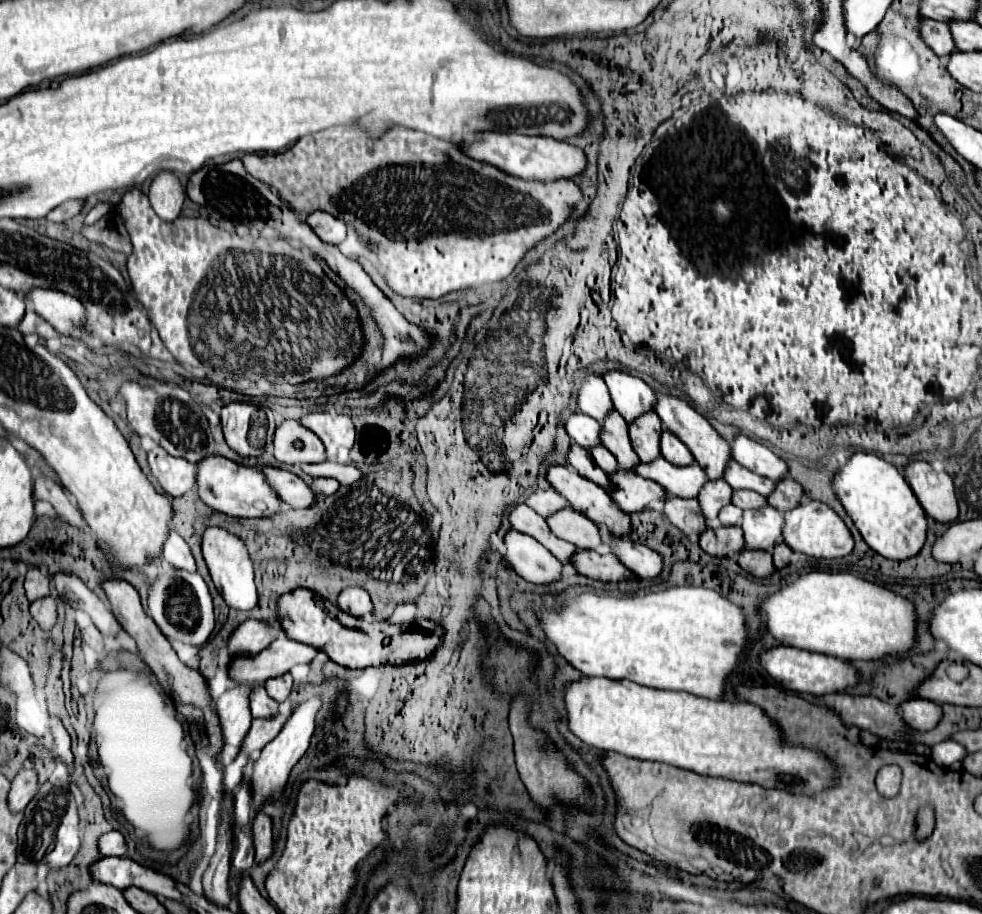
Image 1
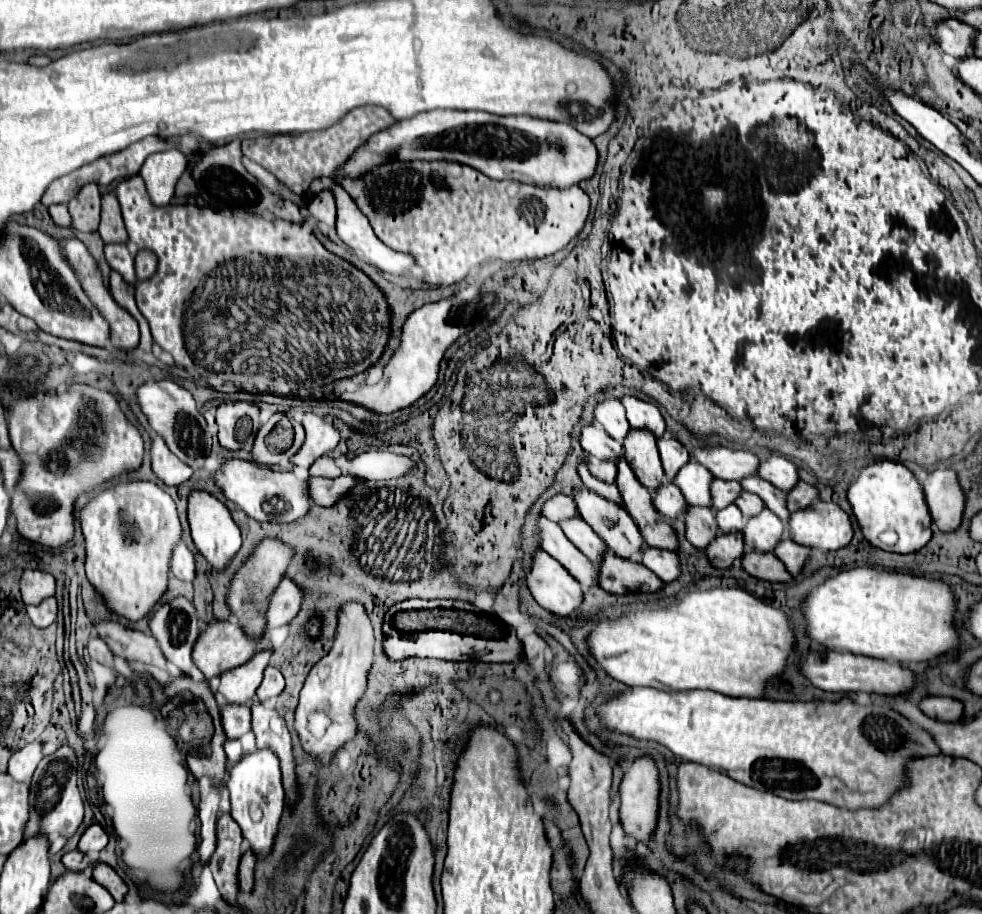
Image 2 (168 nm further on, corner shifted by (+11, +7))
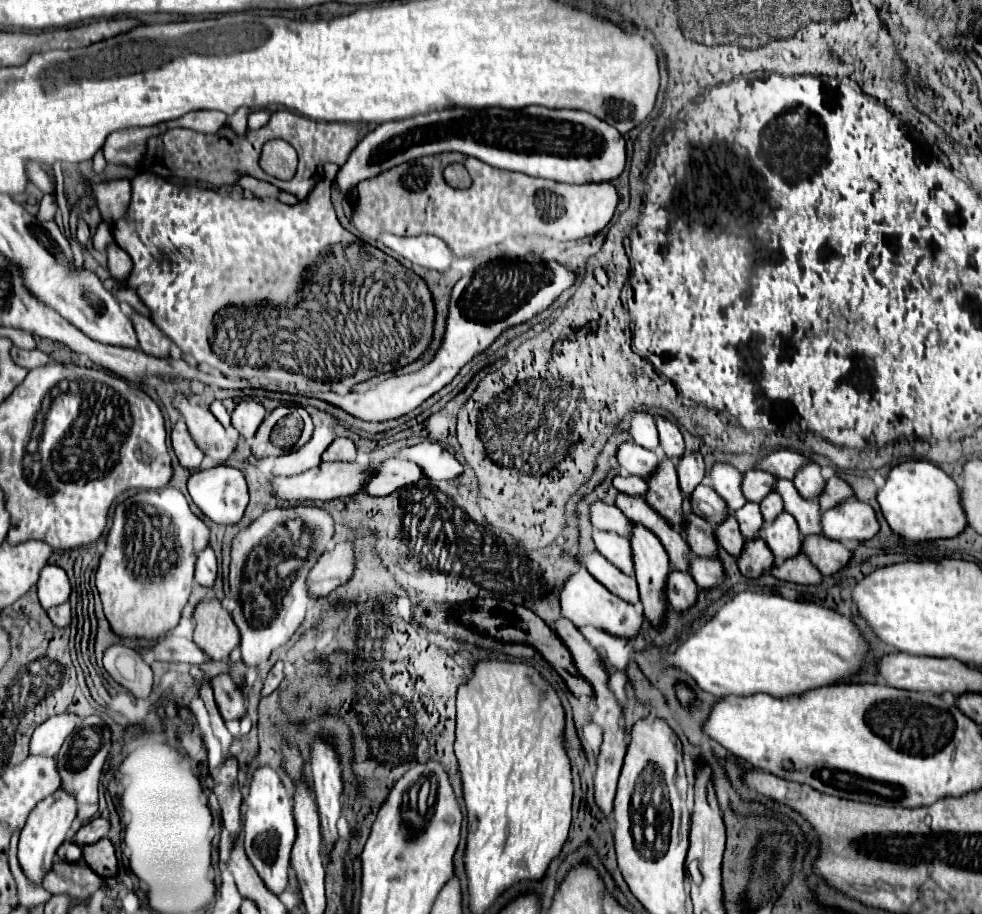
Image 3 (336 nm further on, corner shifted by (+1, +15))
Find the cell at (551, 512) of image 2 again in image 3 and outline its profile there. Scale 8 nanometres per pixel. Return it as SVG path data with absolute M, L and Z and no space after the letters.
M595 502L591 506L591 522L597 530L607 530L607 532L617 532L619 536L629 538L633 524L629 518L615 506L607 506L603 502Z

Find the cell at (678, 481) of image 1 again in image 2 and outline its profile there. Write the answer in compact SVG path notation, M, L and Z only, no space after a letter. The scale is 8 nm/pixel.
M689 460L675 476L673 484L683 492L687 504L697 506L711 506L711 494L709 494L709 482L713 480L711 472L703 468L699 462Z

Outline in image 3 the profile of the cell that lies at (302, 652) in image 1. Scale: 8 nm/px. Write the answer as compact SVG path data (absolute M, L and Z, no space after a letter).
M217 598L201 600L193 612L193 642L211 658L225 660L239 644L239 630Z

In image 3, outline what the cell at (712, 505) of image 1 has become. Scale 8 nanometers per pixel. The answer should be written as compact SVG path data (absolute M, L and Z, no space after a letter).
M749 470L743 478L743 494L751 502L761 502L769 492L773 492L773 484L777 484L777 476L761 470Z

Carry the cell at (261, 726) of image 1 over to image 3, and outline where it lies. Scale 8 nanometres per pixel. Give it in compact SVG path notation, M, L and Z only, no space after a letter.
M219 674L209 680L217 708L223 716L223 720L239 720L245 714L245 702L241 692L237 690L237 684L231 680L229 674Z

